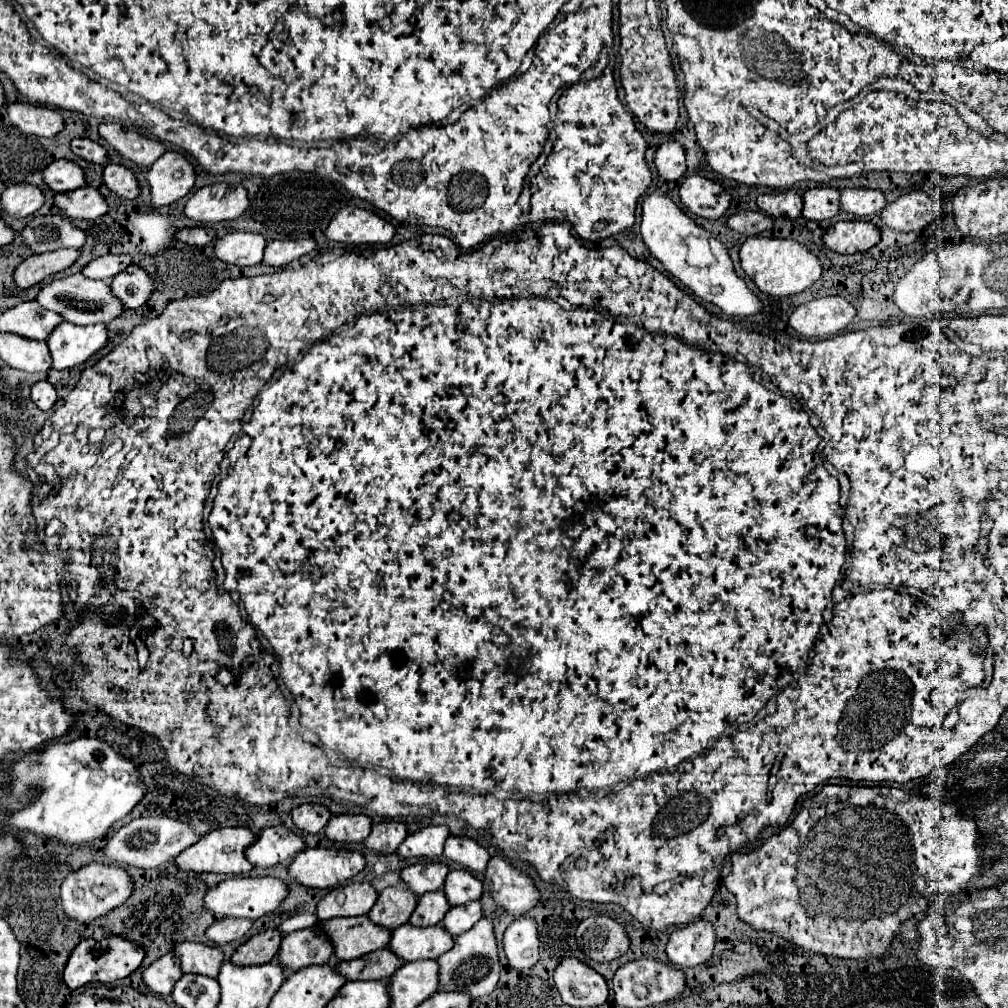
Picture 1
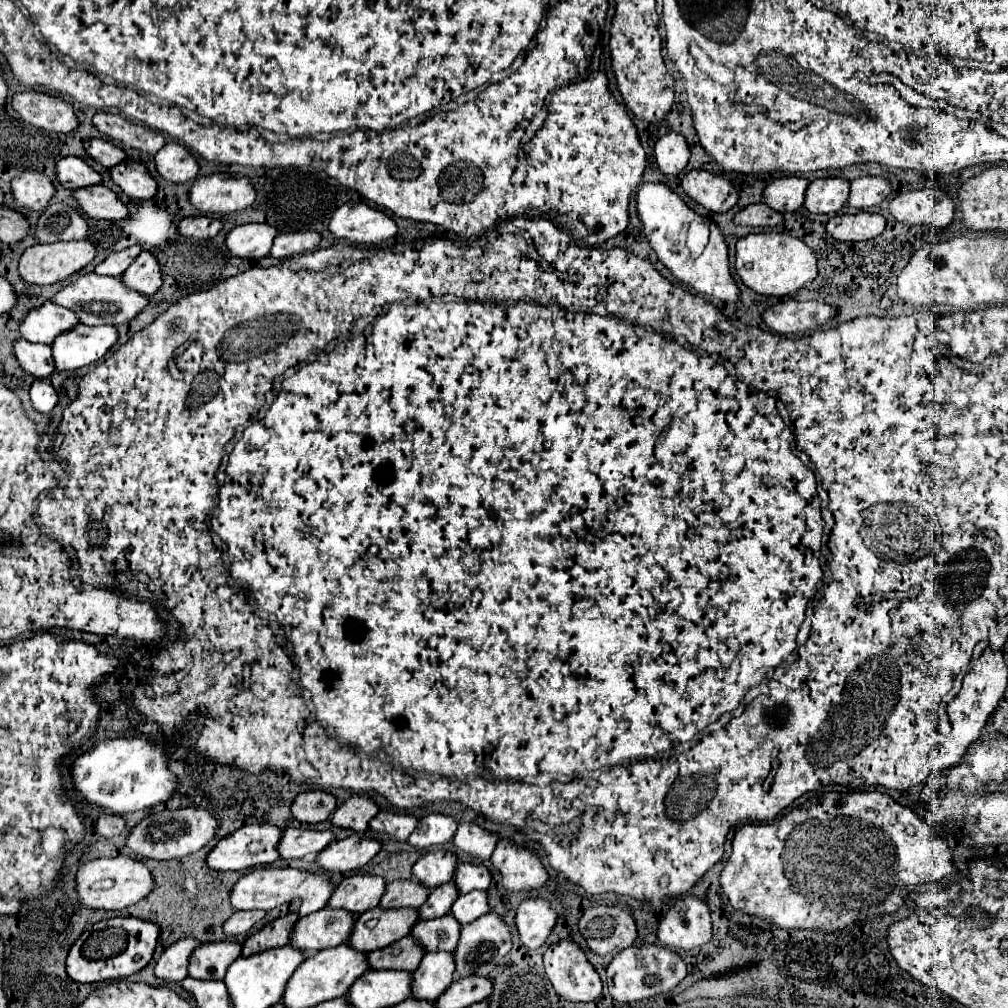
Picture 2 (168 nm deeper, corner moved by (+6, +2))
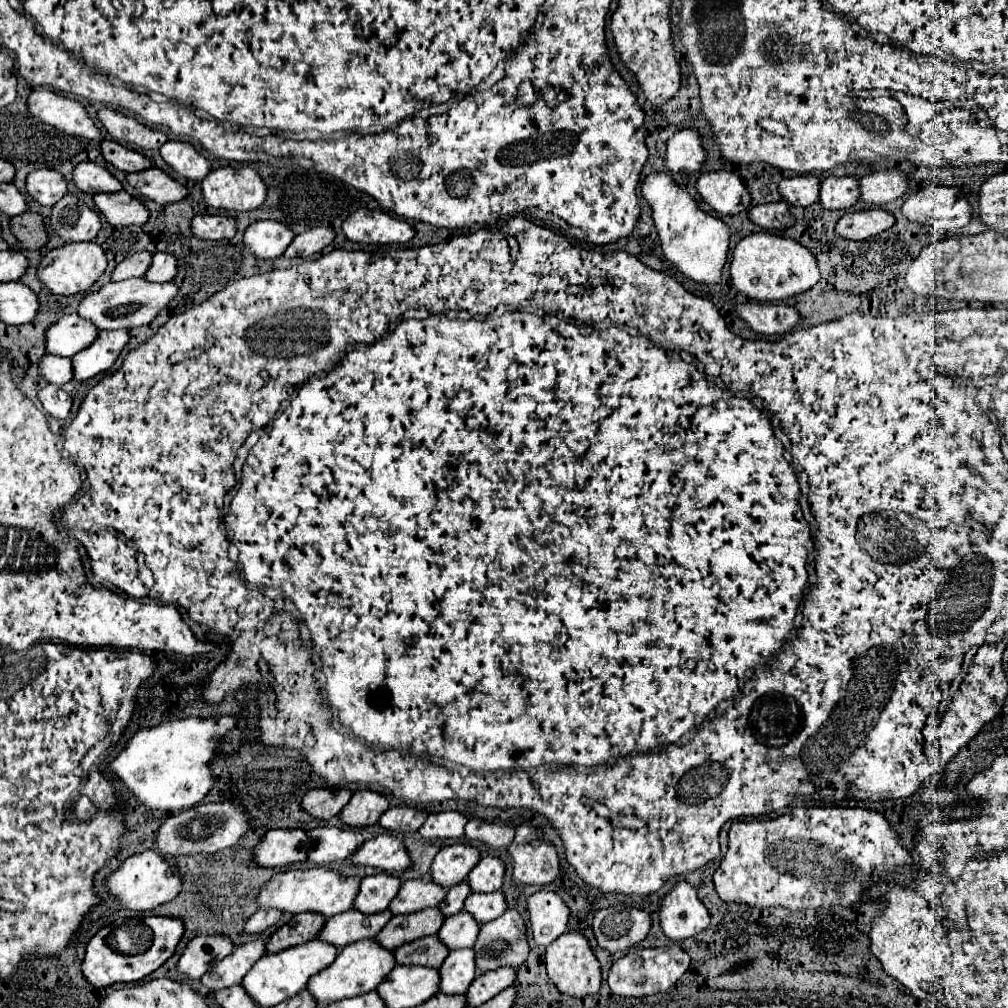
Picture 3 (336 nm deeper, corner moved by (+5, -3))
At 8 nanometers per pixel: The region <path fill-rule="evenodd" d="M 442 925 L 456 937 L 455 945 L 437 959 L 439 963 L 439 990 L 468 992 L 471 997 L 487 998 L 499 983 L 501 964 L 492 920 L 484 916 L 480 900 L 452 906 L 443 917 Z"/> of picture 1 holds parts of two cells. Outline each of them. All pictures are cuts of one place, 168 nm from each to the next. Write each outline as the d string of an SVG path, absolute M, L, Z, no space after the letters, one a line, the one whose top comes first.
M480 900L467 902L459 906L452 906L443 917L442 925L453 936L459 936L473 927L484 916L483 905Z
M482 916L467 932L456 936L455 945L437 959L439 963L439 990L468 992L471 997L487 998L499 983L501 964L492 920Z

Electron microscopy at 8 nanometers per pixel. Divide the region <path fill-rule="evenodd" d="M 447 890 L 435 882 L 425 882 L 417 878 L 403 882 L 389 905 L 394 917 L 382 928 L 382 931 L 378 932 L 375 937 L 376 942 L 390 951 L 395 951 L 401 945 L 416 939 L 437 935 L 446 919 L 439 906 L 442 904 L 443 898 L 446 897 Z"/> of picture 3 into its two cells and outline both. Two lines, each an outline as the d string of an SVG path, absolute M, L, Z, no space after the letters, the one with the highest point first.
M410 879L403 882L389 908L394 914L415 913L431 907L439 907L447 895L447 888L435 882Z
M431 907L415 913L394 914L375 939L382 947L395 951L401 945L422 937L437 935L446 916L439 907Z

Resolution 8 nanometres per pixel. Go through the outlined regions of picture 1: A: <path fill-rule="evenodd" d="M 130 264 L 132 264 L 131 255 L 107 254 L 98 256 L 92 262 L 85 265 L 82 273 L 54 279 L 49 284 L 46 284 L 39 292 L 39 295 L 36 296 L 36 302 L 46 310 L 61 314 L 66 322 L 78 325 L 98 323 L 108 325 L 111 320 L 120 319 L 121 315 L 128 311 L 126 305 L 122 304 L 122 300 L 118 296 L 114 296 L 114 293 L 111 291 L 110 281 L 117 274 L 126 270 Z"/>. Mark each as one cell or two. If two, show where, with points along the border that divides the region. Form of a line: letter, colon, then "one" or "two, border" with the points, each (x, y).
A: two, border (82, 272), (86, 277), (109, 281)

